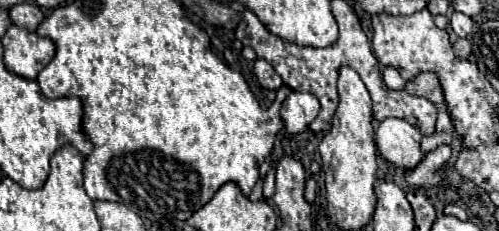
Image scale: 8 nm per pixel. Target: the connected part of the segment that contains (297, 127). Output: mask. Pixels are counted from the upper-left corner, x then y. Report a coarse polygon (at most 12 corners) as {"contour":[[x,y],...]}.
{"contour":[[291,91],[281,105],[285,131],[303,133],[319,113],[311,93]]}

